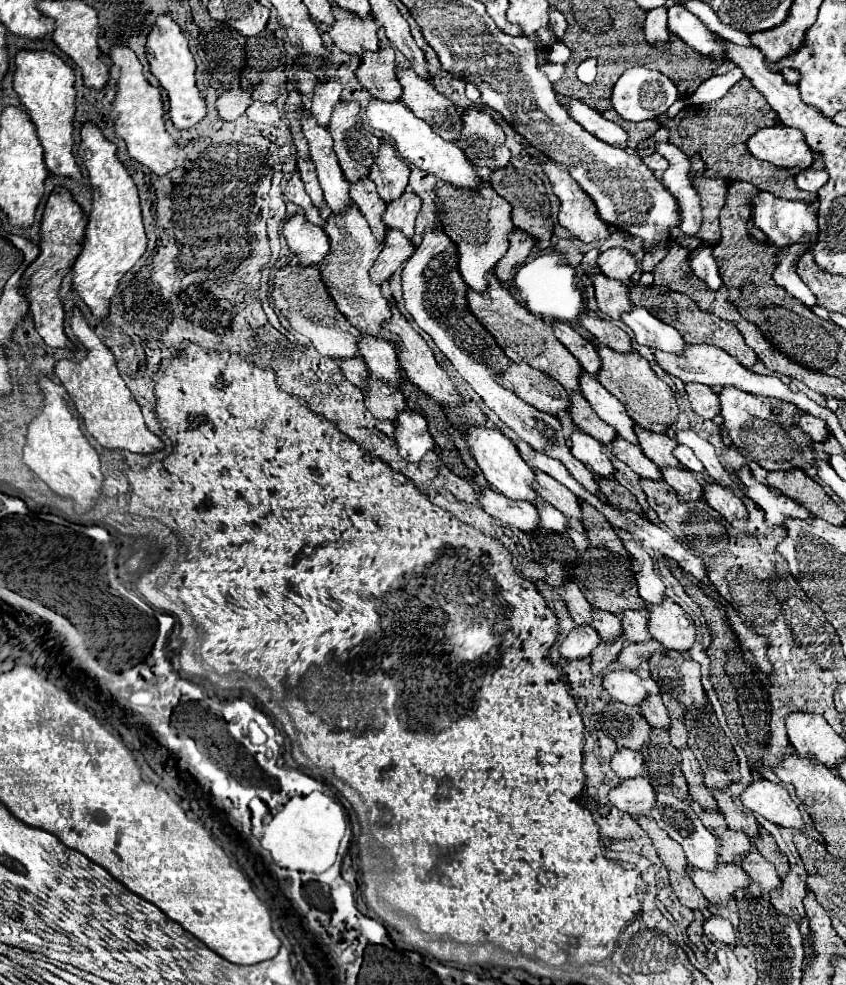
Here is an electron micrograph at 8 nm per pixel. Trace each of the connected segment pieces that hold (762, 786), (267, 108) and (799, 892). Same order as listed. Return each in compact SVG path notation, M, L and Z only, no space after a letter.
M759 779L751 783L739 795L739 799L745 809L763 815L771 823L791 829L803 829L803 819L797 803L781 785L775 785L767 779Z
M254 100L251 107L245 111L245 115L254 123L269 124L271 121L279 121L285 117L282 112L277 109L275 102L263 103L263 101Z
M789 871L781 881L781 889L773 891L769 901L775 909L779 909L781 913L787 913L793 921L799 923L805 917L805 909L803 909L805 891L807 891L805 883L793 871Z

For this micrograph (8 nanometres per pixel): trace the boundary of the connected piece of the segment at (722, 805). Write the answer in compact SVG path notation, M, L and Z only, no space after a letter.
M711 791L711 793L719 805L719 811L725 817L729 829L743 831L749 837L757 835L757 821L749 811L743 811L739 805L735 805L735 801L727 795L727 791Z

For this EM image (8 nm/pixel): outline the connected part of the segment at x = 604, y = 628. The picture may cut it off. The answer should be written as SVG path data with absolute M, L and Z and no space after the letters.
M593 609L593 611L591 611L591 617L593 617L591 625L593 625L593 629L597 629L601 641L611 641L611 639L615 639L615 637L621 633L619 619L617 619L613 613Z

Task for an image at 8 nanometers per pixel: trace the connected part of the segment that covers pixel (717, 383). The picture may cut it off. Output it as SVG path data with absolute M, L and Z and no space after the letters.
M689 345L687 355L673 355L673 353L663 353L663 351L655 351L653 355L655 355L655 363L665 373L681 379L683 383L703 383L703 385L711 385L711 387L727 387L729 385L729 387L735 387L735 389L741 389L741 391L747 391L747 393L777 397L777 399L783 399L783 401L793 401L801 411L807 411L807 413L813 413L813 415L817 415L817 411L819 411L819 405L809 401L801 391L793 393L777 377L757 375L757 373L745 369L735 359L731 359L729 353L725 353L723 349L717 349L715 345Z

